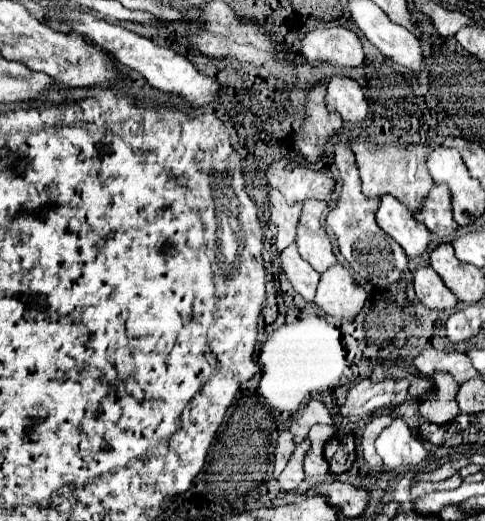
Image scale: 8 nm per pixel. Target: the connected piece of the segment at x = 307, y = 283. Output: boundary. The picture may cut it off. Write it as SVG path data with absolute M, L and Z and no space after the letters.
M287 247L287 251L283 251L281 255L281 267L289 279L289 283L293 285L293 289L305 299L305 301L313 301L315 297L315 289L319 283L319 273L299 257L297 247Z

